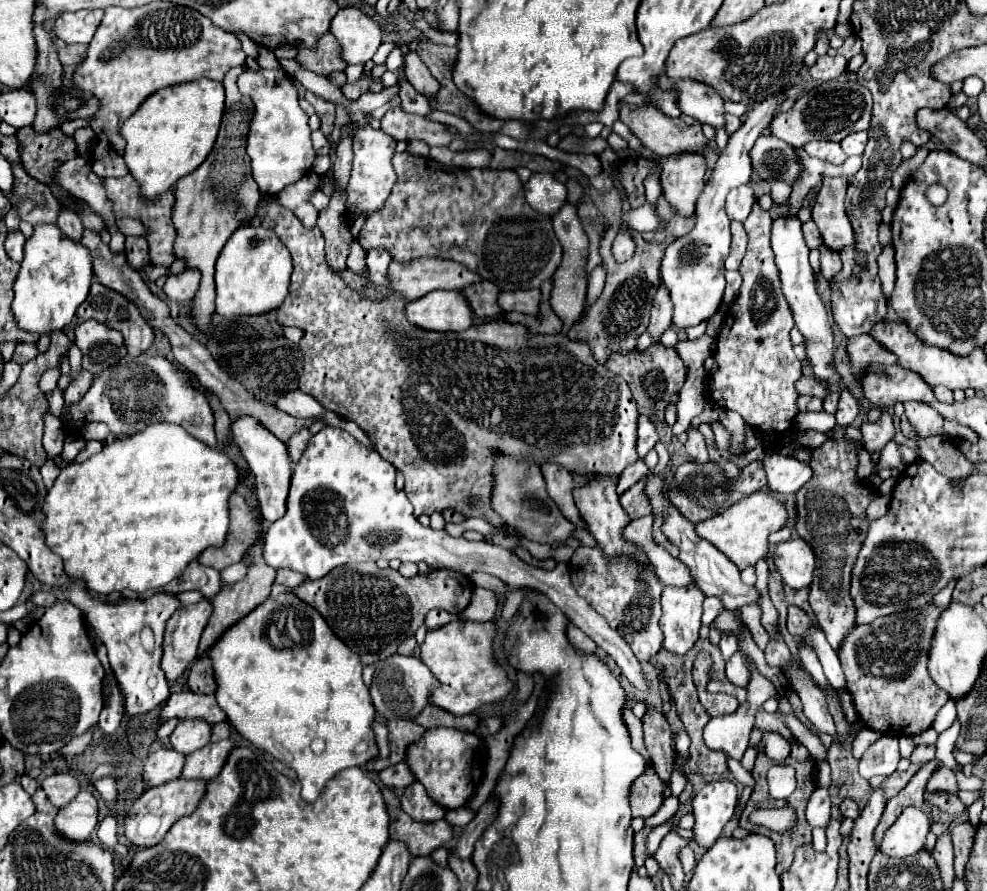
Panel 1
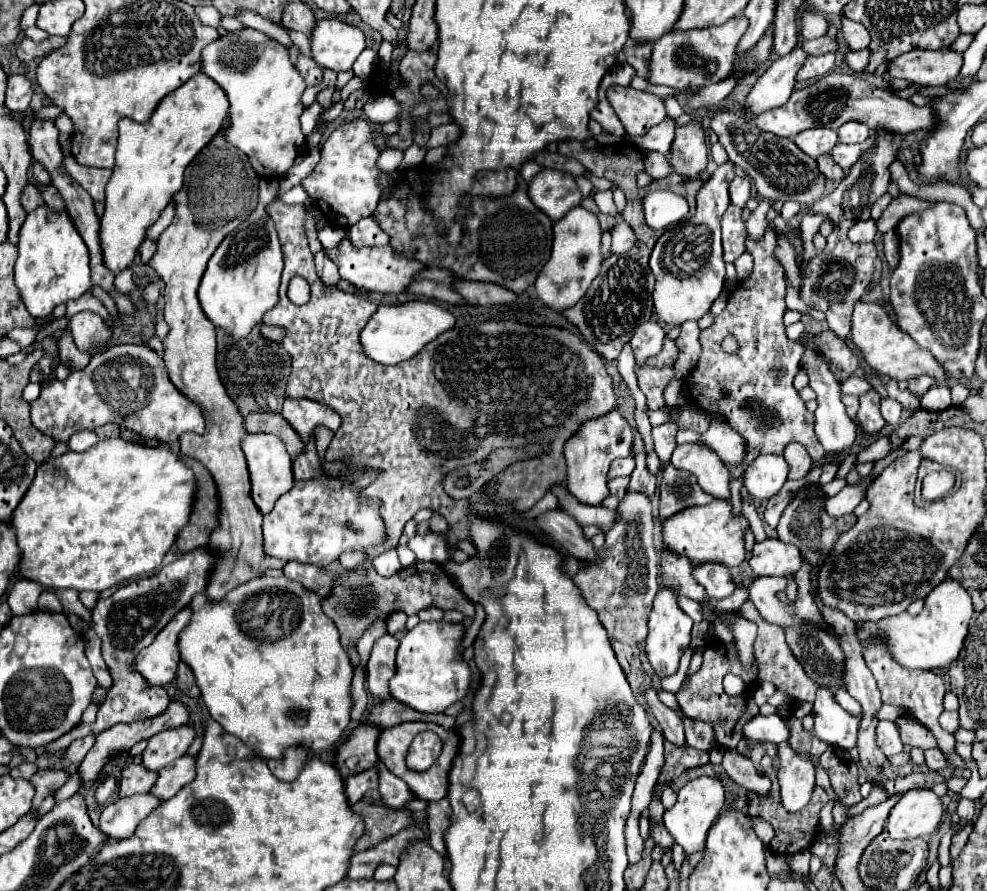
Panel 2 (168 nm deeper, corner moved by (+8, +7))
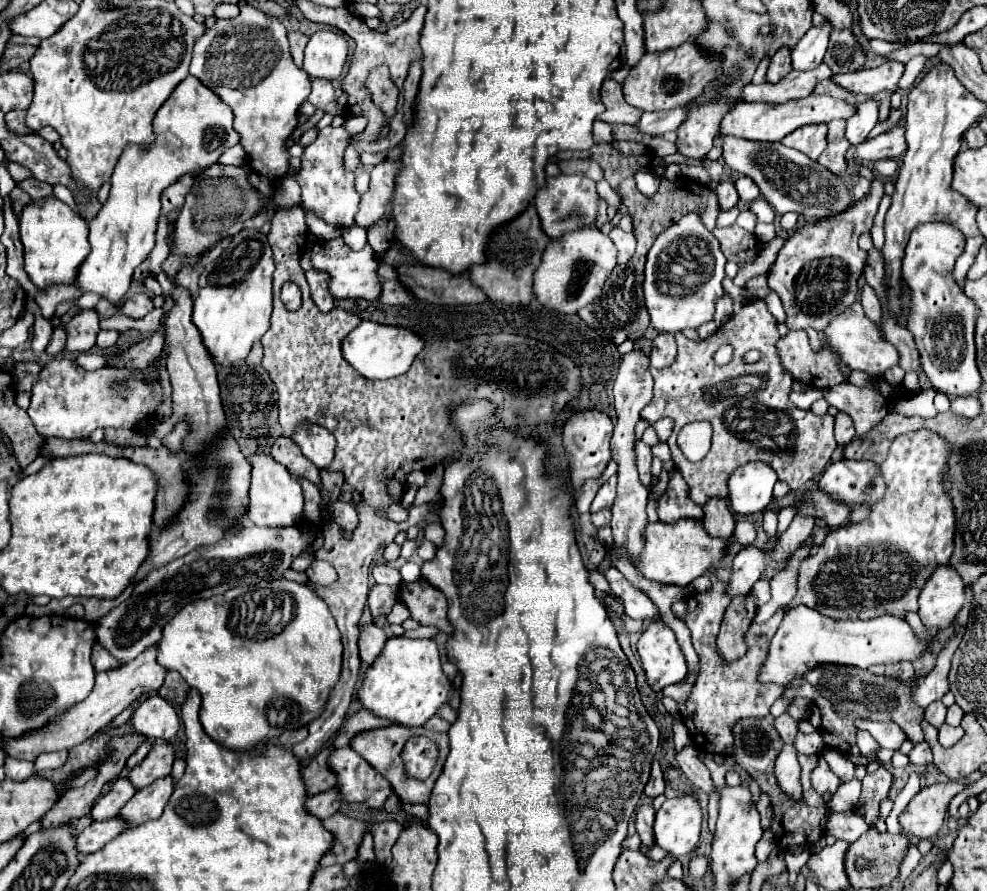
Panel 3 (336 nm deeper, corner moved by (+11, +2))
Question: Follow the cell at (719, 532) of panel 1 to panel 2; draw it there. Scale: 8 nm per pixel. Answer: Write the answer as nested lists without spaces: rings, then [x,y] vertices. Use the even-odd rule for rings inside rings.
[[[712,500],[706,506],[696,506],[688,510],[680,510],[678,514],[666,518],[662,522],[662,544],[666,550],[676,556],[686,556],[690,566],[700,566],[708,562],[718,562],[728,568],[736,568],[744,562],[744,532],[748,528],[748,520],[744,516],[734,516],[730,502]]]

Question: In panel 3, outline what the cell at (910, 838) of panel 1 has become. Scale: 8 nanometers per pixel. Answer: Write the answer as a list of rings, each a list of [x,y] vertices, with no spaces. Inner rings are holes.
[[[959,781],[935,783],[923,787],[899,815],[899,825],[905,835],[917,839],[931,839],[939,833],[949,801],[965,789]]]

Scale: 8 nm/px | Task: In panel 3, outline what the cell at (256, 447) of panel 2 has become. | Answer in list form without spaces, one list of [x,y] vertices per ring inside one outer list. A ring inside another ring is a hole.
[[[247,455],[251,463],[251,487],[249,487],[249,509],[247,517],[259,527],[277,527],[277,525],[295,525],[301,519],[303,511],[303,493],[299,481],[281,467],[271,455]]]

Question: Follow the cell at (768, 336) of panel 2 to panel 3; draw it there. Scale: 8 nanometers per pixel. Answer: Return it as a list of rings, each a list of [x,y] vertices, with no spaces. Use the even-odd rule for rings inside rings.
[[[755,299],[747,301],[741,311],[733,313],[727,323],[723,323],[711,337],[703,341],[691,341],[677,333],[675,339],[679,351],[675,363],[667,369],[651,369],[655,379],[653,399],[641,411],[641,415],[649,423],[655,423],[663,417],[675,419],[675,429],[667,443],[671,447],[675,467],[689,485],[691,499],[699,505],[711,497],[727,497],[729,475],[749,461],[763,461],[771,465],[779,479],[785,481],[793,491],[813,479],[819,479],[831,461],[831,455],[837,447],[833,439],[833,417],[829,413],[819,417],[811,411],[797,409],[791,403],[789,393],[793,377],[781,367],[781,359],[775,347],[779,337],[777,319],[767,311],[765,301]],[[725,343],[735,347],[735,355],[729,365],[719,367],[713,361],[713,353]],[[751,349],[761,351],[761,359],[757,363],[745,363],[743,359]],[[741,375],[765,377],[765,385],[749,389],[749,399],[737,397],[735,385],[717,385]],[[691,421],[709,421],[713,425],[711,451],[699,463],[691,463],[687,457],[683,457],[677,445],[677,433]],[[749,429],[753,429],[755,435],[749,435]]]

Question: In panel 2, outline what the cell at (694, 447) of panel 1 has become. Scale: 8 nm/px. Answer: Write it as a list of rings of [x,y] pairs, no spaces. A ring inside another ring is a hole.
[[[682,444],[672,454],[672,466],[696,476],[698,486],[720,500],[730,500],[730,478],[722,460],[704,444]]]

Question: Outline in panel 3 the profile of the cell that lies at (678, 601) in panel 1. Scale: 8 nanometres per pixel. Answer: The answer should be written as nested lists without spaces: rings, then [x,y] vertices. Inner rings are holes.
[[[651,621],[637,641],[647,683],[653,691],[679,683],[687,675],[687,661],[671,627],[663,621]]]

